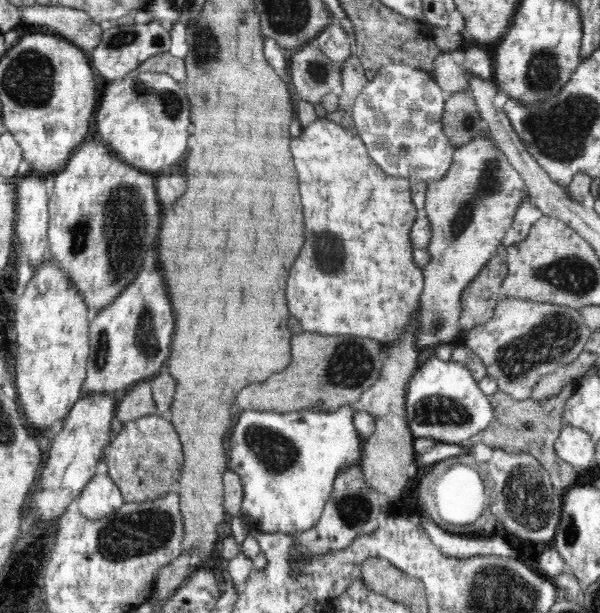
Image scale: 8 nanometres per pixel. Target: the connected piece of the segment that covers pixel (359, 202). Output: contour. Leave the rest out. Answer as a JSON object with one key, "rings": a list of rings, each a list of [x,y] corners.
{"rings":[[[320,118],[308,128],[303,128],[300,136],[292,137],[292,150],[300,150],[300,152],[292,152],[294,154],[294,162],[296,162],[296,170],[298,170],[298,180],[300,186],[300,194],[302,194],[302,204],[304,204],[304,224],[306,224],[306,242],[304,248],[300,250],[292,272],[288,276],[288,308],[291,316],[300,321],[302,329],[305,333],[314,333],[329,336],[350,336],[374,339],[380,343],[388,344],[394,341],[400,332],[404,330],[404,326],[408,324],[410,314],[416,312],[424,290],[424,273],[422,269],[414,261],[412,257],[413,244],[410,241],[410,230],[412,224],[416,220],[417,210],[412,203],[411,197],[411,180],[404,177],[394,177],[386,174],[374,160],[370,157],[366,145],[363,143],[361,136],[356,128],[346,129],[338,125],[336,122],[326,118]]]}

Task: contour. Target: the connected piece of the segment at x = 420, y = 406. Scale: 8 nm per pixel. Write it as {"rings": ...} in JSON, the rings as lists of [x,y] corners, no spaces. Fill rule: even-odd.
{"rings":[[[433,355],[414,373],[408,384],[405,402],[407,423],[414,438],[431,438],[437,443],[462,445],[470,441],[474,434],[490,426],[490,422],[494,420],[494,411],[490,405],[491,396],[479,388],[479,382],[464,364],[444,362]]]}

